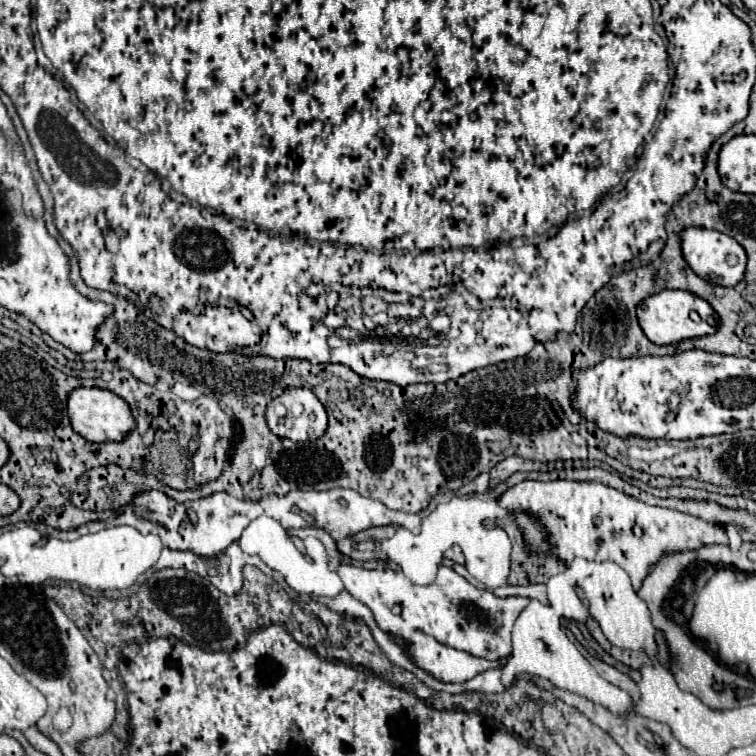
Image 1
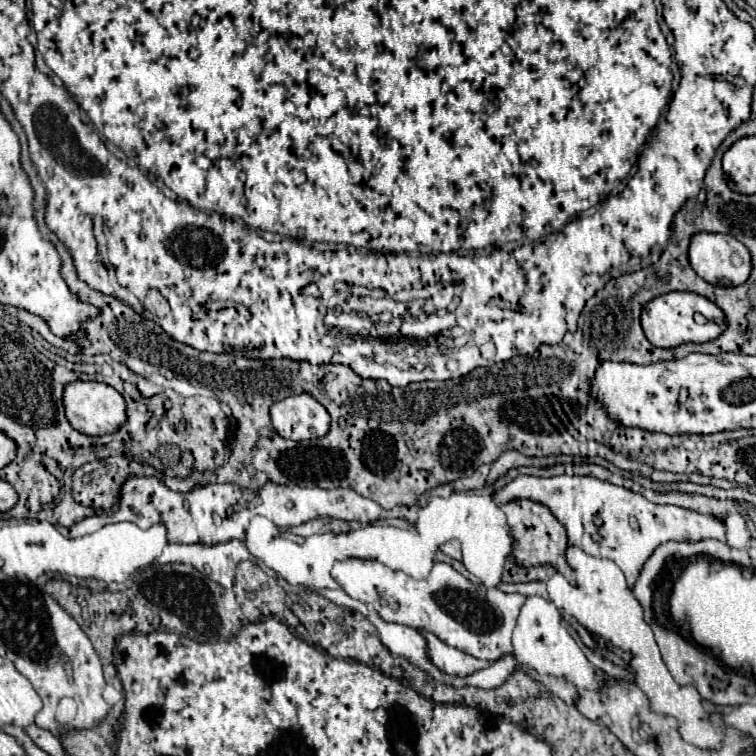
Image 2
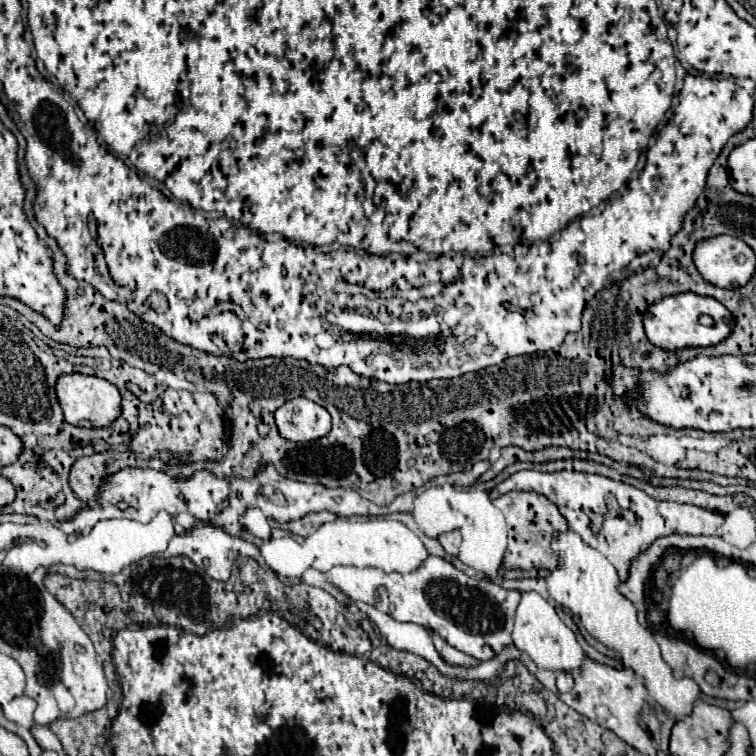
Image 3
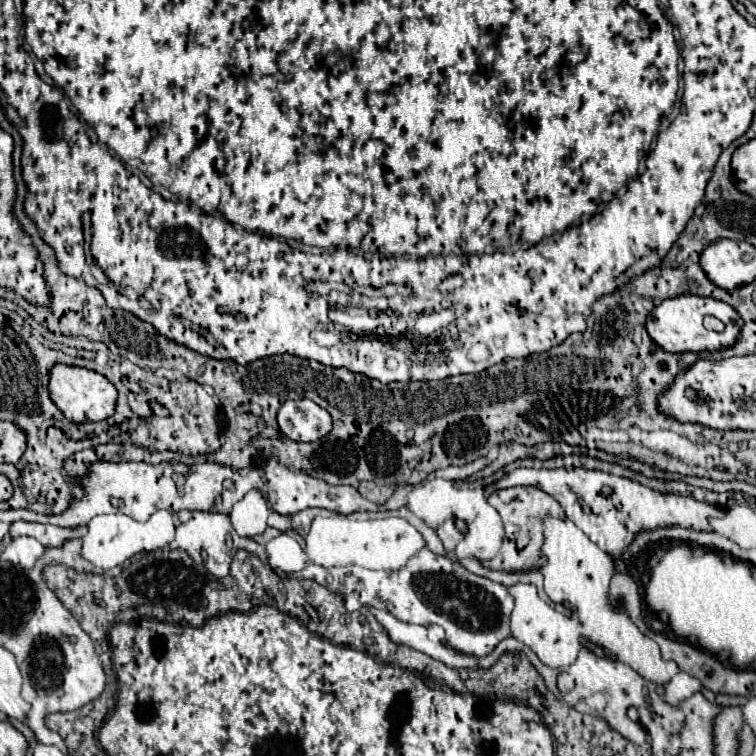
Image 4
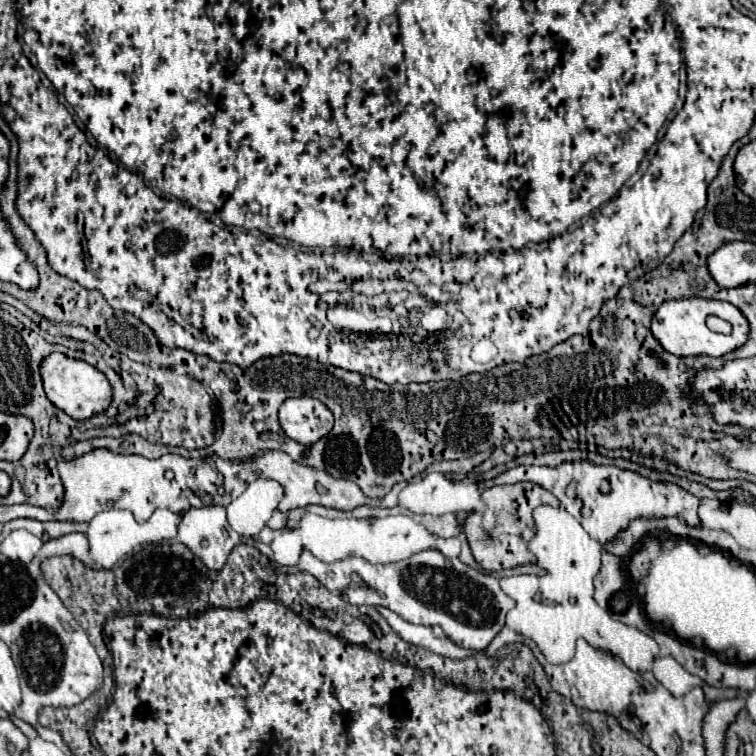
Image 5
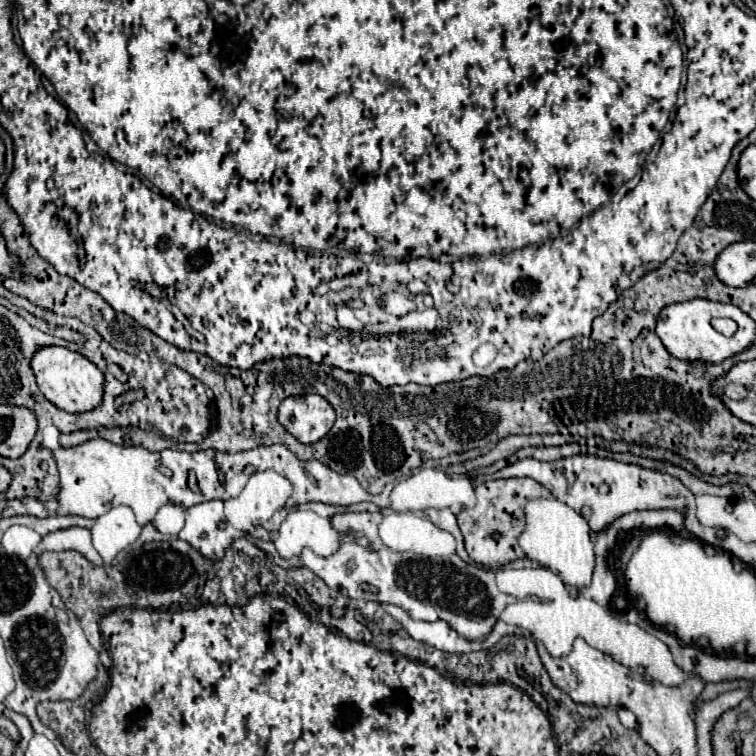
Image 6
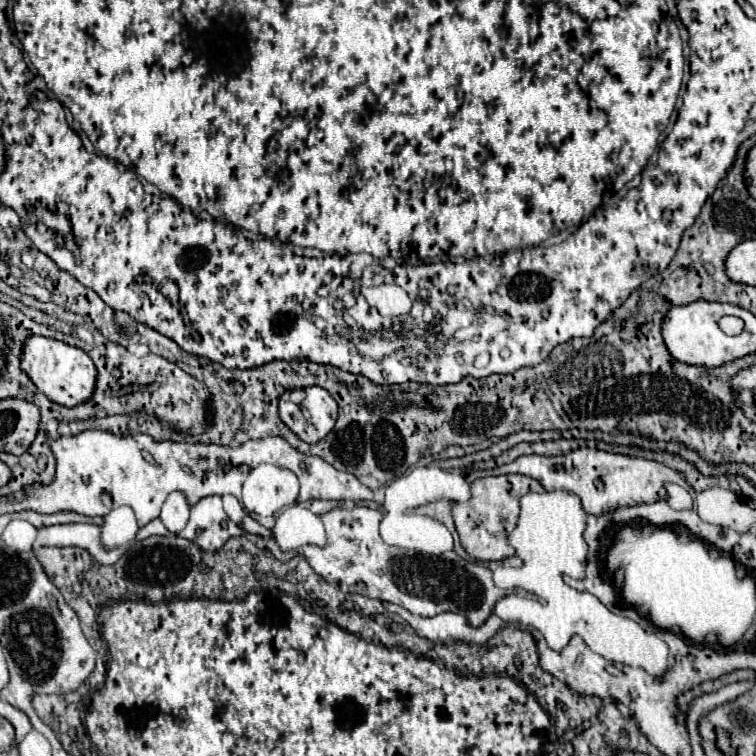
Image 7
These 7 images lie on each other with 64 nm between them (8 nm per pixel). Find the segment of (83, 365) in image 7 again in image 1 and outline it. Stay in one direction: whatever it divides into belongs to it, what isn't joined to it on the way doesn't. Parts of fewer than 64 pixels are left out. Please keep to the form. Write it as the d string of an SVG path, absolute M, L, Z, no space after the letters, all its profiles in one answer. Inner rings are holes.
M74 388L68 396L68 418L72 428L90 442L122 440L132 428L134 420L128 404L110 390L104 388Z

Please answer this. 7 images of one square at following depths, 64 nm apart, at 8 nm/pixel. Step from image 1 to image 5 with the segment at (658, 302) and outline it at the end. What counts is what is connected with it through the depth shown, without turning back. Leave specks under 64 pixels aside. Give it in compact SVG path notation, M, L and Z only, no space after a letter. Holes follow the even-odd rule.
M682 298L682 300L664 302L658 308L658 312L654 316L654 322L652 322L652 334L662 344L662 348L668 350L674 356L686 358L686 356L702 356L704 354L704 356L720 358L720 356L726 356L726 354L738 350L740 346L744 346L744 342L748 340L748 334L750 334L750 322L730 302L706 300L706 298ZM710 314L728 320L734 326L732 334L724 336L724 334L716 334L716 332L708 330L706 316L710 316Z

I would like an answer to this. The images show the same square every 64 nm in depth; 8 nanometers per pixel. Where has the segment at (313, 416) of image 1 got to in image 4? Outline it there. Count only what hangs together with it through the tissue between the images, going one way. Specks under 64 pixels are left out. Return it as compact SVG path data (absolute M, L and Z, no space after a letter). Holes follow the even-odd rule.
M308 398L286 400L278 410L278 426L294 442L316 442L332 430L332 418Z

